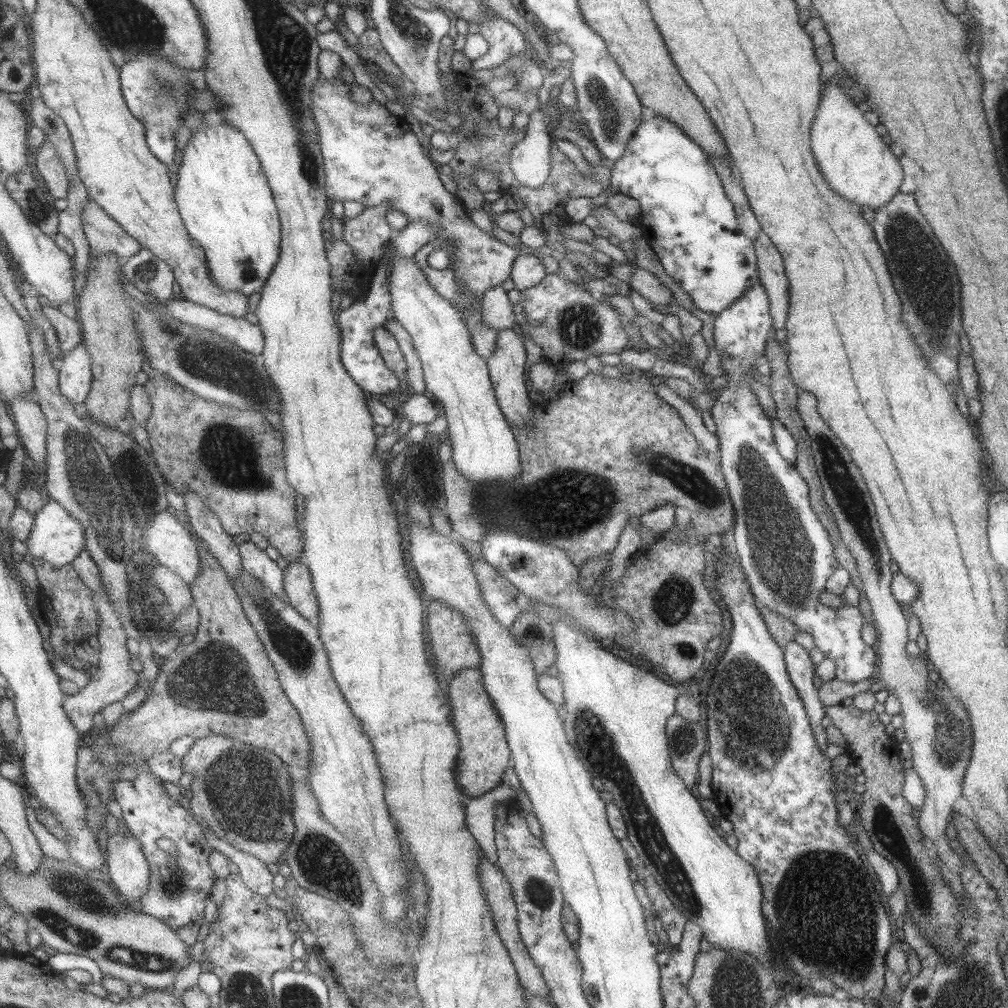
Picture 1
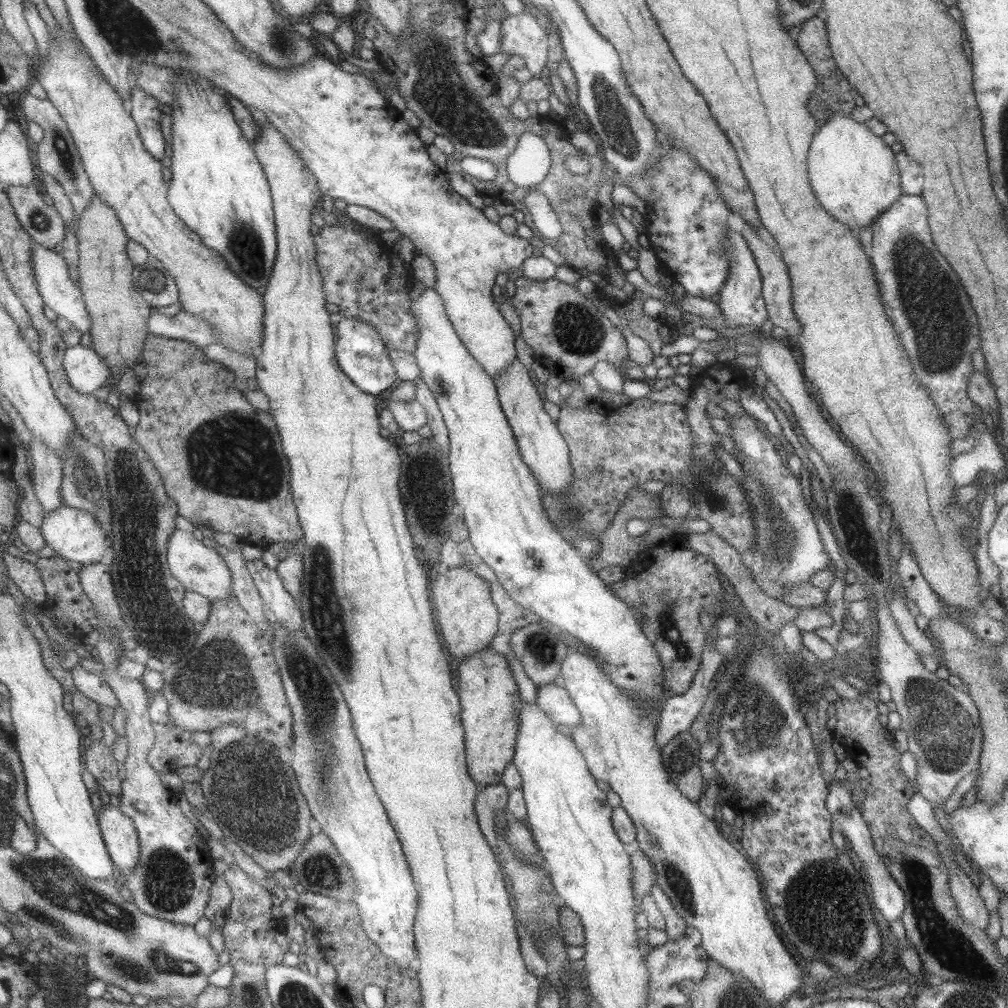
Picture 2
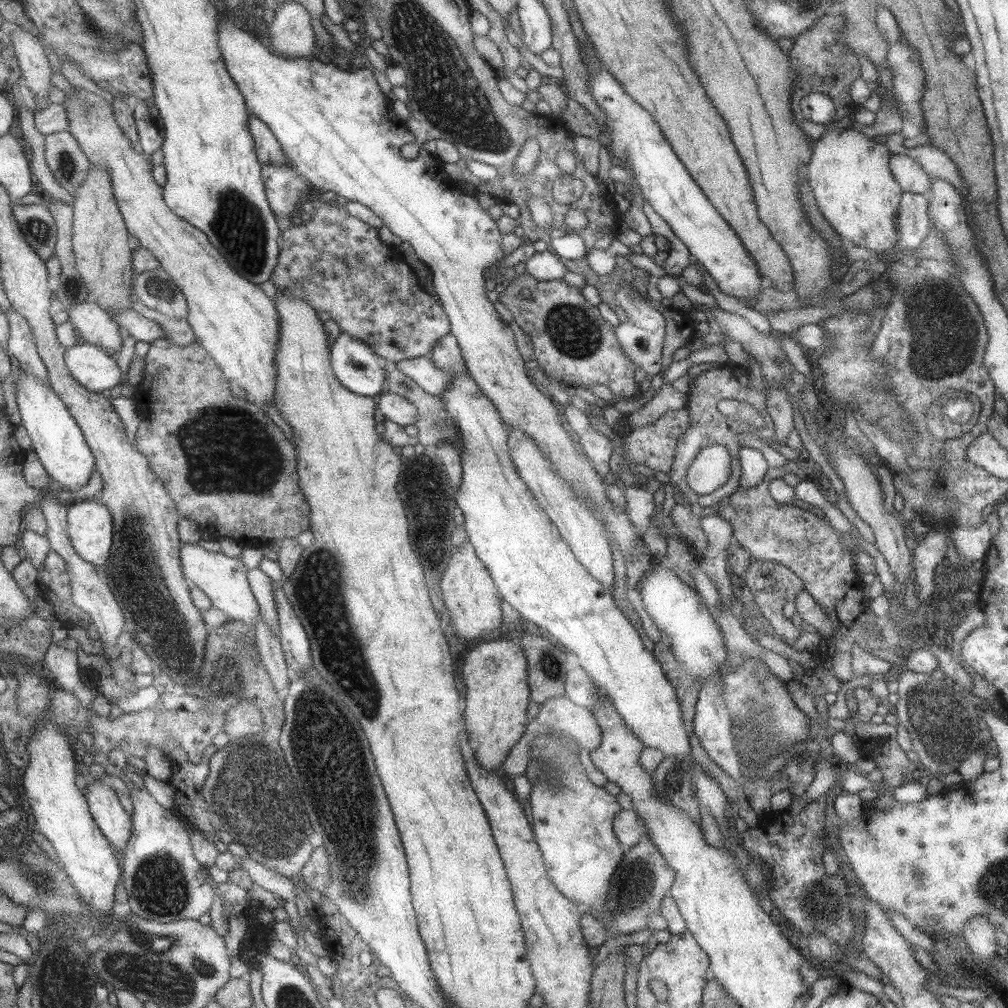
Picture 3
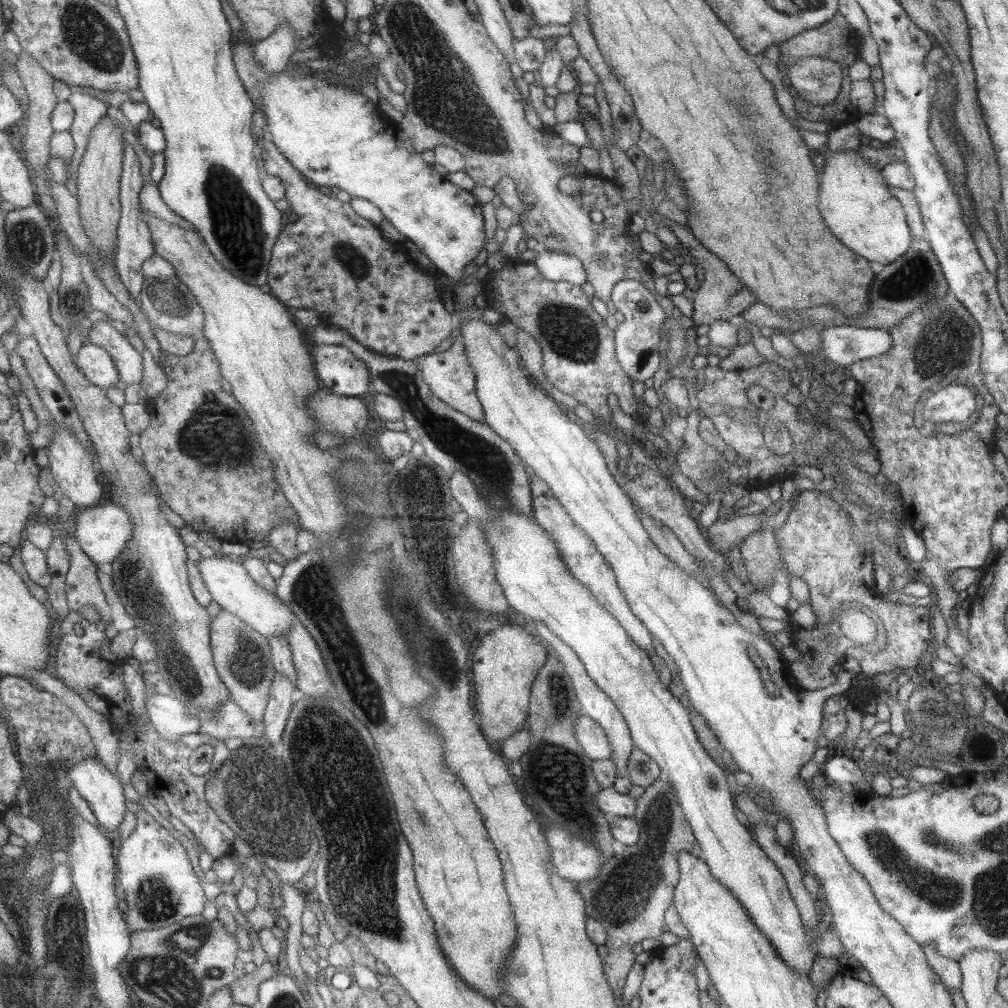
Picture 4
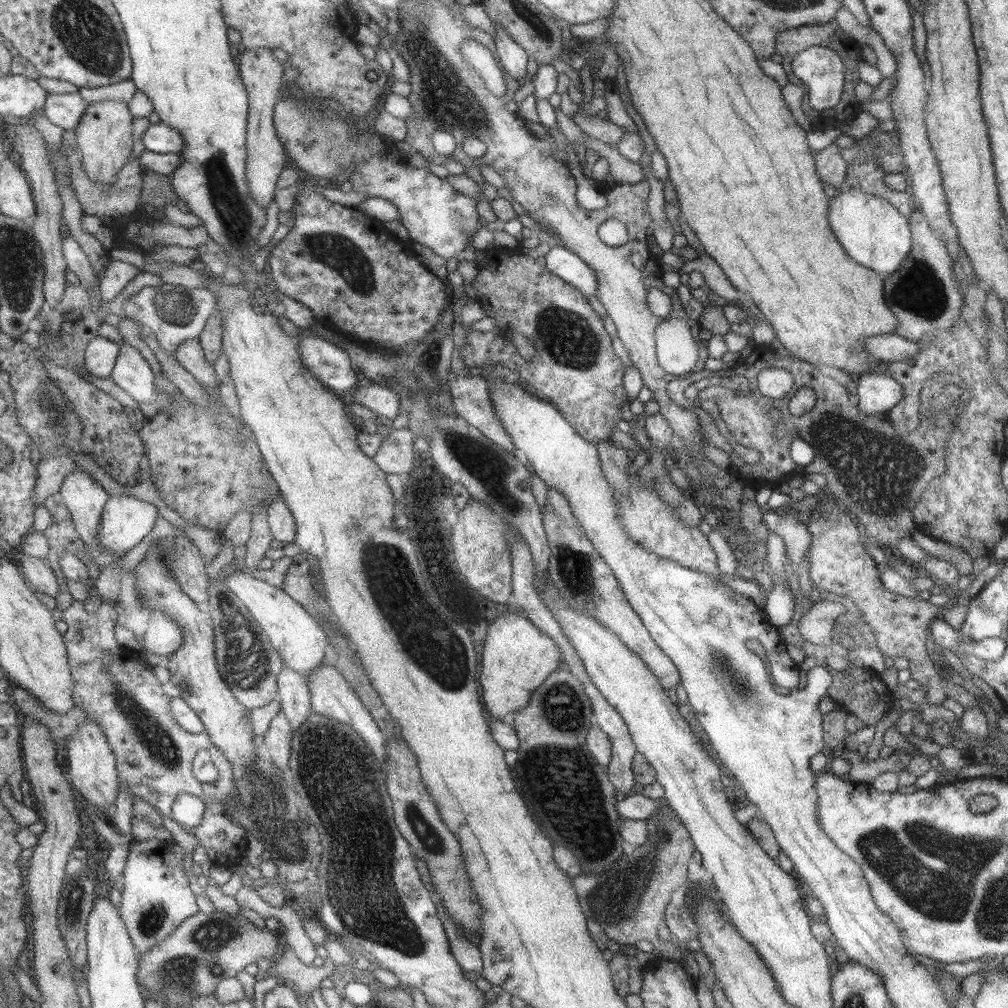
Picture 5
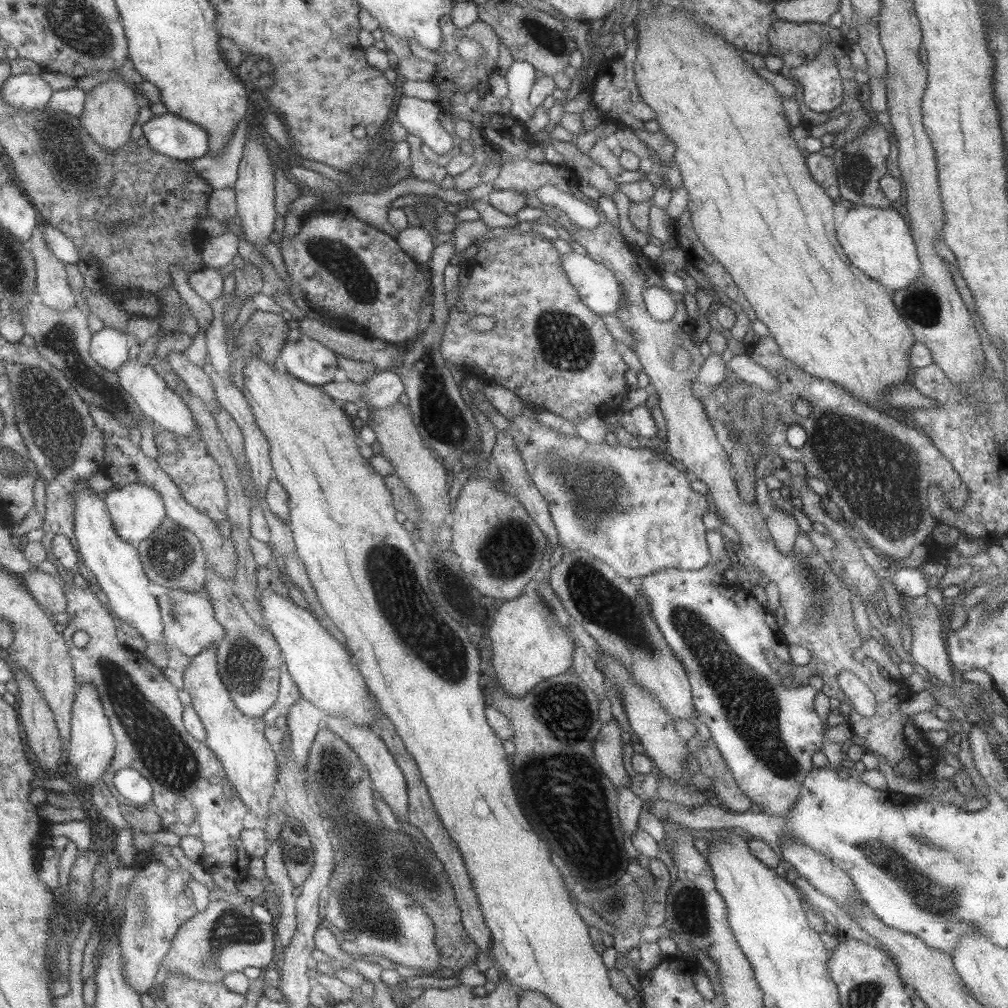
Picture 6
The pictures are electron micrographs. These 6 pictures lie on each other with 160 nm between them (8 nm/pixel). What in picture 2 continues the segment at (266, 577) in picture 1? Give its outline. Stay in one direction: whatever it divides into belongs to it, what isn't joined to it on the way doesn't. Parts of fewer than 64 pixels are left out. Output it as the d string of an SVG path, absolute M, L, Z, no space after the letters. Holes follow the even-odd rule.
M261 559L244 561L247 572L263 599L265 608L274 614L278 623L289 627L294 633L295 629L304 626L301 621L299 606L294 598L283 588L276 569L268 568Z

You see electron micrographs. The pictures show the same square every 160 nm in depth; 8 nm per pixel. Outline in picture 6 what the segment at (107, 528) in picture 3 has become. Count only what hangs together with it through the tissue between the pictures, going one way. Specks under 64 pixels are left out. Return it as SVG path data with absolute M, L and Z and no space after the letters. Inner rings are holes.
M145 485L113 488L105 497L115 532L121 540L134 546L145 540L166 517L159 493Z

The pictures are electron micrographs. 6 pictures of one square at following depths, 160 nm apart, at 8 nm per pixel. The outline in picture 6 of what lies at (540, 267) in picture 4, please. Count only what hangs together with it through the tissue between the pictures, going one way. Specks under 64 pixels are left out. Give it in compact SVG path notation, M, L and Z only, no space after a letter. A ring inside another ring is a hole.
M575 252L561 255L559 260L568 282L595 314L614 314L622 294L617 280L605 266Z

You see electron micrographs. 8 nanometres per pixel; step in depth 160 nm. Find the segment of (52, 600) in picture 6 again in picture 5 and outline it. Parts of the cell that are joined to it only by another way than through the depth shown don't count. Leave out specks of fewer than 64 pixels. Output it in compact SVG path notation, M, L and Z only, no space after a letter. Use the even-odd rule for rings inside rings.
M24 555L21 558L21 569L27 581L39 592L45 593L53 598L60 593L60 582L47 560L42 558Z

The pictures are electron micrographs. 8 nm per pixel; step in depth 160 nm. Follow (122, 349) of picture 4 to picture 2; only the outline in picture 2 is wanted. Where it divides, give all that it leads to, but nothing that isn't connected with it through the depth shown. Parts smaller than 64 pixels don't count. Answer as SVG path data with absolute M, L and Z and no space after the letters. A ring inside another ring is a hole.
M34 241L32 262L33 269L35 269L35 279L37 279L39 291L46 305L57 313L57 315L69 320L82 334L89 333L93 324L93 318L91 318L87 310L86 298L82 292L81 285L71 278L69 266L67 266L66 258L63 258L61 251L55 252L55 250Z

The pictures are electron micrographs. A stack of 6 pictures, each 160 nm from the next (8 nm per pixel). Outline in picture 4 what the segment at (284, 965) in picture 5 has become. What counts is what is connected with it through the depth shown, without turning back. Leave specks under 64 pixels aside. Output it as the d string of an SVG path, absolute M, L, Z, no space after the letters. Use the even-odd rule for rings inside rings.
M266 960L253 972L240 976L236 975L235 979L228 985L232 1001L252 1007L258 1000L258 984L262 980L273 976L276 970L275 963Z

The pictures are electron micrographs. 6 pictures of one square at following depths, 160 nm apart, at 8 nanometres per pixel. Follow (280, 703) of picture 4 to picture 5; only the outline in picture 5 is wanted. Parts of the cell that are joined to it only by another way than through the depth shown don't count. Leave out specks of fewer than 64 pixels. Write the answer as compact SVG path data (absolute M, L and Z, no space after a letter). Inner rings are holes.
M281 708L271 722L268 730L264 733L263 746L266 748L271 764L275 764L279 770L287 768L287 758L289 758L289 744L291 744L292 728L283 716Z

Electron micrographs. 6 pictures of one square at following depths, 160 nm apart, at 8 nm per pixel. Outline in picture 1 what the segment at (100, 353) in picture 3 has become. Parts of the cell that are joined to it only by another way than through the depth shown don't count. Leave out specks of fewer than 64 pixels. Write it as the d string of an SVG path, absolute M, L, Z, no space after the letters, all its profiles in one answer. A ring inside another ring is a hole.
M81 344L65 357L60 369L61 392L76 406L84 406L89 398L94 379L92 366L93 358Z

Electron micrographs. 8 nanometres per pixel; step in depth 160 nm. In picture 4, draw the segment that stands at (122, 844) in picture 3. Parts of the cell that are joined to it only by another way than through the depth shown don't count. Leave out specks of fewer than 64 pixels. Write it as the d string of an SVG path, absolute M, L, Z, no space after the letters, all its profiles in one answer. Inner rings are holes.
M99 758L84 759L68 770L68 778L87 802L100 826L118 831L126 811L123 788L118 777L105 768Z

